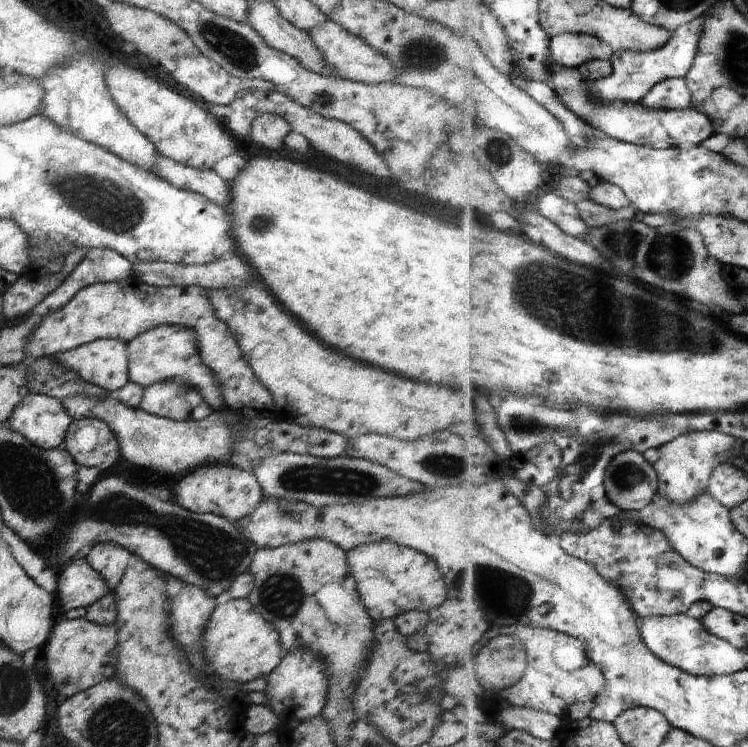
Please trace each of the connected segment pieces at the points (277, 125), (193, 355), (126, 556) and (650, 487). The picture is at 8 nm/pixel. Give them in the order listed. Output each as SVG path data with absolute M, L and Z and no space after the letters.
M266 113L252 121L250 138L264 148L278 150L278 156L281 156L282 150L286 150L284 138L291 130L293 128L281 116Z
M162 325L139 334L127 342L129 381L145 389L160 381L182 381L195 389L199 388L203 399L214 412L223 410L221 387L217 379L202 364L195 342L194 331L174 325Z
M103 542L86 549L82 556L103 576L107 586L113 591L121 581L132 553L113 542Z
M640 452L620 454L618 460L610 464L610 474L606 474L606 495L608 504L623 512L644 510L656 496L660 488L658 470Z

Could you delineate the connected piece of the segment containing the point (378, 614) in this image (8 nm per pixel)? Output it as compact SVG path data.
M378 541L357 546L346 553L349 571L356 581L362 604L374 622L392 620L408 611L429 612L448 598L442 574L434 560L416 550L392 541Z

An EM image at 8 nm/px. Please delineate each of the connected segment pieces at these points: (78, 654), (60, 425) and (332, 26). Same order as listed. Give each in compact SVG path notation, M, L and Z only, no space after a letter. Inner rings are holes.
M86 617L79 619L62 618L55 621L47 641L41 648L46 659L50 680L58 692L67 697L74 696L96 683L109 679L113 673L116 659L117 626L100 626Z
M30 393L16 406L8 420L10 428L27 438L32 444L41 449L55 449L63 446L66 430L73 418L57 398Z
M329 18L320 26L309 30L308 34L312 42L318 47L319 52L322 53L327 65L336 70L338 76L366 84L395 82L395 68L387 56L379 53L365 40L360 39L358 35L348 32Z

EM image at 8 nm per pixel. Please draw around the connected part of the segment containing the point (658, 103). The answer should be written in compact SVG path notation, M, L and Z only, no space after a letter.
M674 78L662 82L654 94L646 97L646 106L658 108L658 110L686 110L692 106L692 96L688 90L688 82L684 78Z

